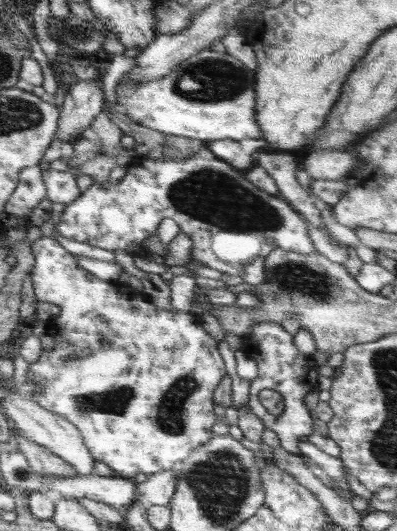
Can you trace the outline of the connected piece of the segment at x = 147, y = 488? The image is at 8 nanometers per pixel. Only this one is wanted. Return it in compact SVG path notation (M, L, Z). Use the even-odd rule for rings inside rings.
M176 469L150 474L146 481L136 485L138 495L148 505L166 506L178 487Z

